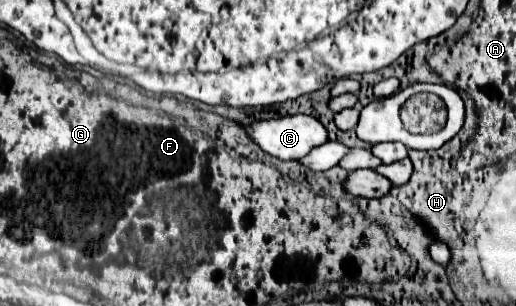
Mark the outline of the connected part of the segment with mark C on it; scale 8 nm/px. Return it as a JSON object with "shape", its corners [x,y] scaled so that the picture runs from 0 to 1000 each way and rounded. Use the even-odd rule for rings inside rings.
{"shape":[[[591,373],[490,399],[479,425],[517,503],[541,523],[583,523],[599,490],[638,458],[630,412]]]}

